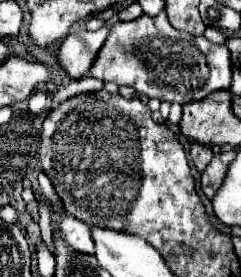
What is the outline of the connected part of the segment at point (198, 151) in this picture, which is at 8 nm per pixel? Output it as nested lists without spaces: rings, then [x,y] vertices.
[[[196,143],[190,145],[190,159],[192,159],[194,167],[196,167],[200,173],[208,167],[208,163],[212,161],[212,157],[214,157],[214,153],[212,153],[212,149],[208,149],[206,145],[196,145]]]

